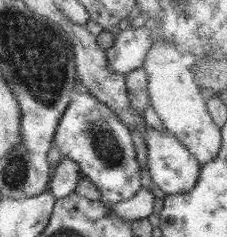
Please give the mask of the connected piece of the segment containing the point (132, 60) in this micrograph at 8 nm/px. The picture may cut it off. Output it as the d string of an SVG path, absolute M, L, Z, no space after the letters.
M145 25L135 29L131 26L122 27L115 35L113 46L105 50L110 68L114 72L125 76L127 72L142 67L153 44L153 31L149 30L151 27L147 29Z

